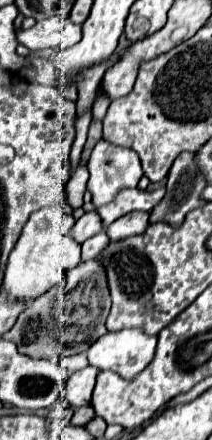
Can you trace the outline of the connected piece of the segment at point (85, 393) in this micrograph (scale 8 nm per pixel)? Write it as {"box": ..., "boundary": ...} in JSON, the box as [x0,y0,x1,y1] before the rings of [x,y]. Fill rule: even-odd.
{"box":[65,366,99,408],"boundary":[[[87,366],[87,368],[83,368],[83,370],[69,376],[69,382],[67,382],[67,388],[65,388],[65,398],[67,398],[69,406],[79,408],[79,406],[89,404],[97,372],[99,372],[97,368]]]}

